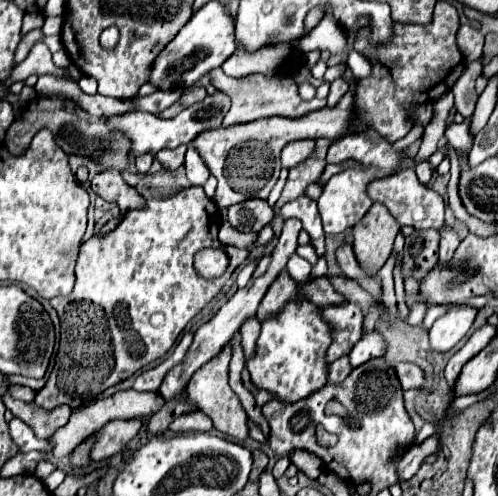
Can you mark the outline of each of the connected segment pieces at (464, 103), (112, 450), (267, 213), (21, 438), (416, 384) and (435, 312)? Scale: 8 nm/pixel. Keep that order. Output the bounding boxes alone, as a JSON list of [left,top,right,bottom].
[[452,60,482,118],[90,420,140,462],[228,200,274,232],[10,418,52,452],[394,362,424,390],[421,306,447,330]]

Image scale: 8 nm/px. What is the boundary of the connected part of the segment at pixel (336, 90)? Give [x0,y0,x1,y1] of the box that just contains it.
[328,78,350,106]

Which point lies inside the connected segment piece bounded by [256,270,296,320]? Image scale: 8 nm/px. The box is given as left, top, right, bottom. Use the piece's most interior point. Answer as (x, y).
(282, 288)

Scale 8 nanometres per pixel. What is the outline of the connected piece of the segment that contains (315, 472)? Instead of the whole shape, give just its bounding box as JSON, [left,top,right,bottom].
[288,450,322,480]

